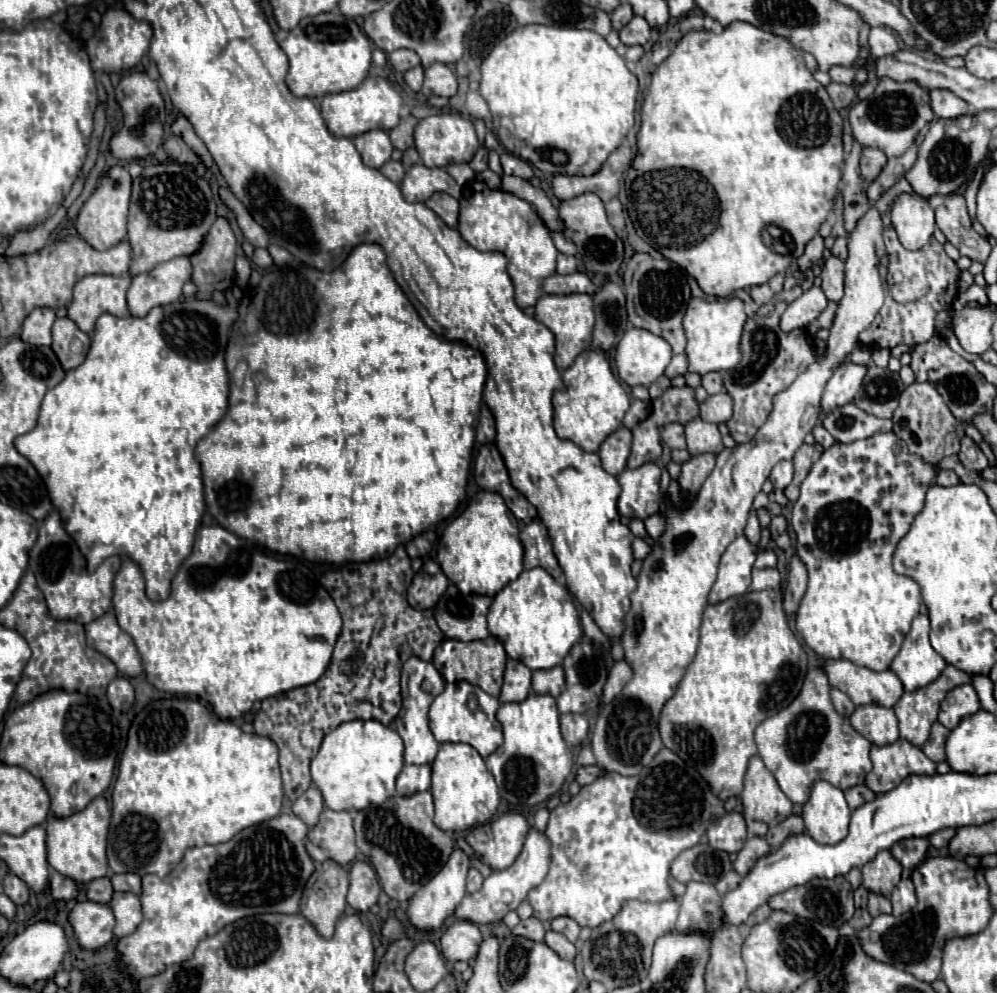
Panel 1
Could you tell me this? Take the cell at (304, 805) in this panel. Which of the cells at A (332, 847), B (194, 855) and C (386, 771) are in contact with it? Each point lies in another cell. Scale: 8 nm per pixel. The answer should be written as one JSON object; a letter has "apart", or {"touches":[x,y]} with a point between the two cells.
{"A":{"touches":[318,818]},"B":{"touches":[300,818]},"C":{"touches":[321,794]}}

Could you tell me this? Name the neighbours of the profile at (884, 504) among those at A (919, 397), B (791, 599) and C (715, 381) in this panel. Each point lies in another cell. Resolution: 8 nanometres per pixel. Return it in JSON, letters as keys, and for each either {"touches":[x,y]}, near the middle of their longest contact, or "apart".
{"A":{"touches":[912,452]},"B":{"touches":[806,581]},"C":"apart"}

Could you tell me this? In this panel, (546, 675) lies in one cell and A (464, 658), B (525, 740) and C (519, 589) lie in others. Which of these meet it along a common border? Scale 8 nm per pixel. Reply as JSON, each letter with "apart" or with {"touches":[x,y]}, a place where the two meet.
{"A":"apart","B":{"touches":[544,693]},"C":{"touches":[547,668]}}

